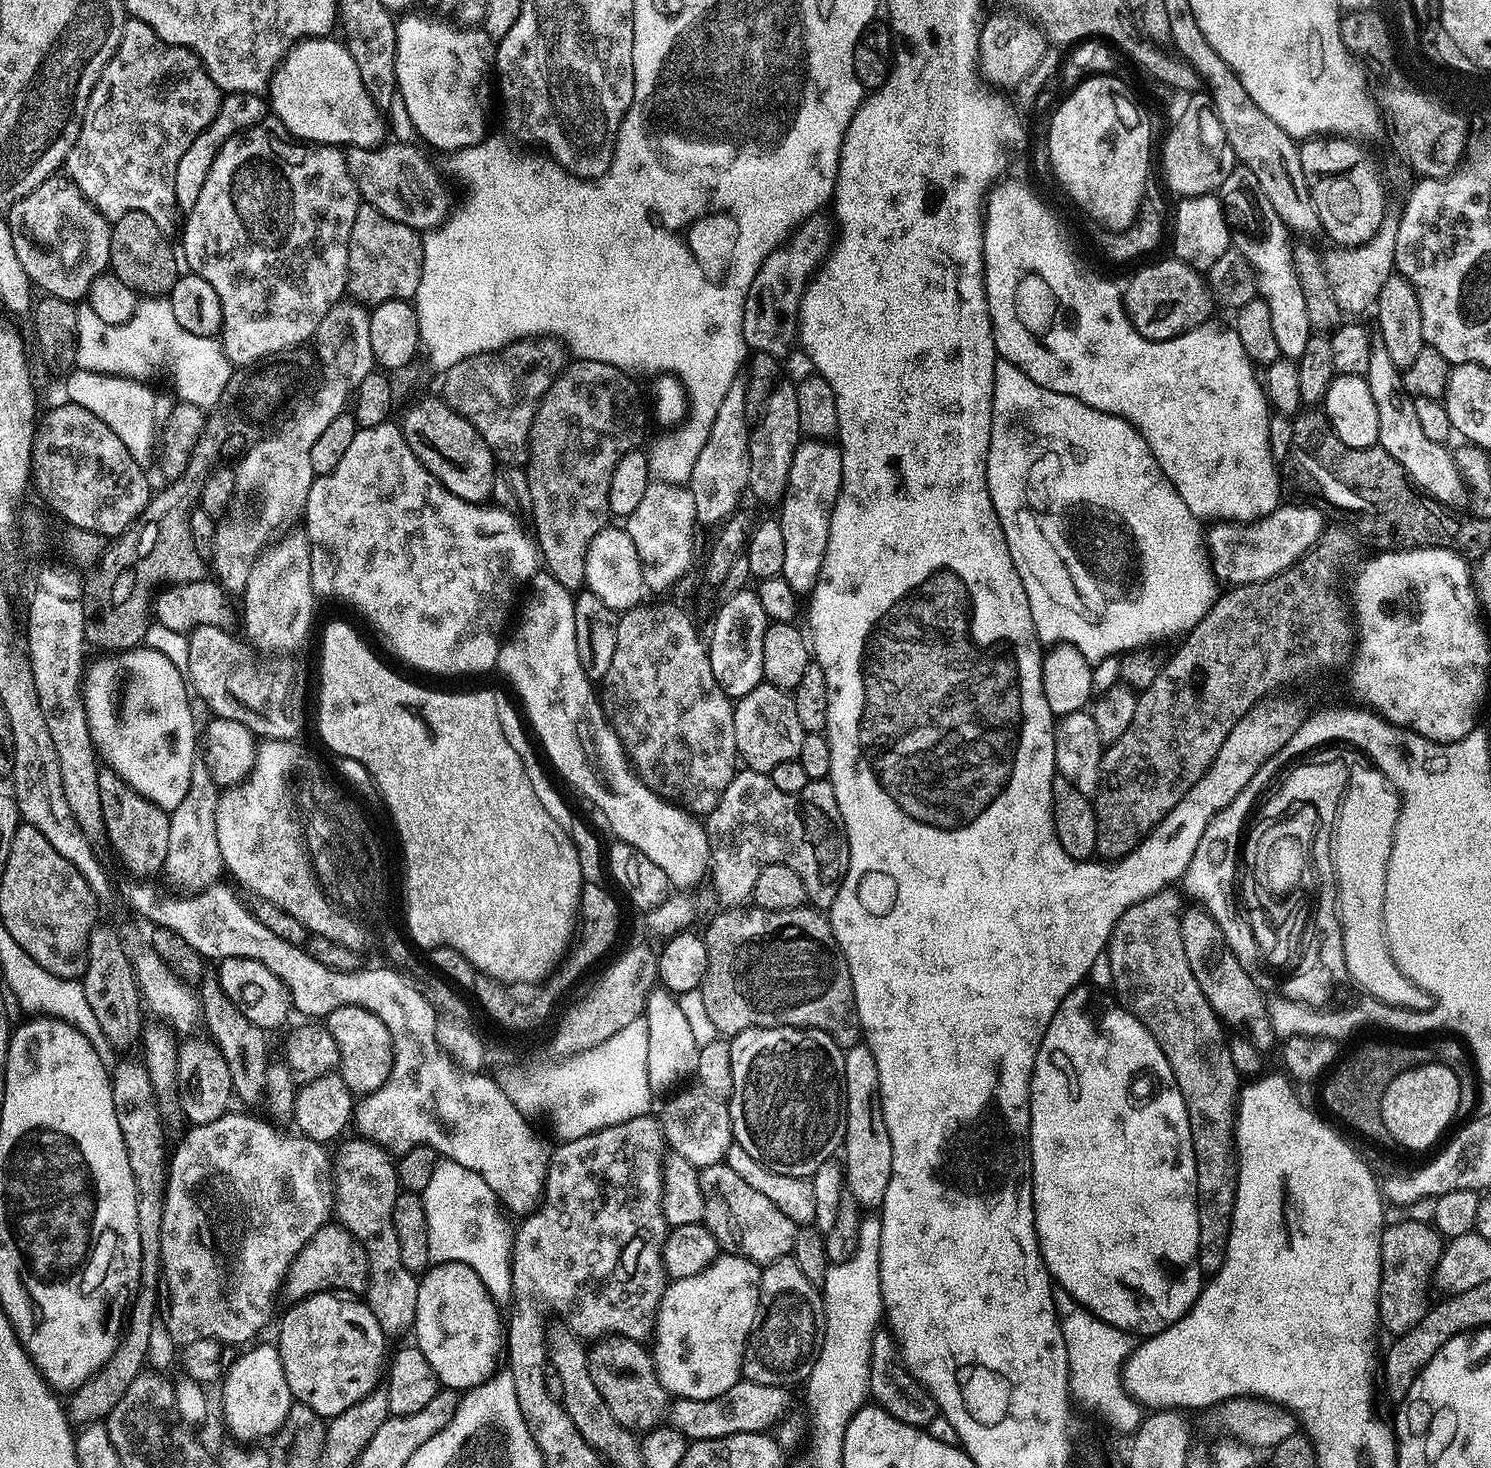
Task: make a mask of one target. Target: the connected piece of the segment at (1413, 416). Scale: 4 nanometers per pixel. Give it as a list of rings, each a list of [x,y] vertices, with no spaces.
[[[1373,339],[1371,343],[1370,370],[1366,379],[1370,394],[1374,394],[1374,406],[1378,406],[1379,447],[1384,448],[1390,458],[1394,458],[1404,467],[1408,479],[1419,491],[1445,506],[1452,506],[1451,504],[1456,504],[1459,500],[1461,503],[1465,499],[1466,489],[1460,471],[1456,468],[1453,453],[1447,452],[1449,449],[1445,445],[1430,442],[1430,438],[1426,438],[1418,422],[1418,414],[1414,410],[1414,398],[1404,391],[1401,368],[1394,366],[1386,346],[1380,339]]]

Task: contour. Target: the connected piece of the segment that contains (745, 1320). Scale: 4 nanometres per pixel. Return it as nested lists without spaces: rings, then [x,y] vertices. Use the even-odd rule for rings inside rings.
[[[720,1254],[698,1274],[690,1274],[690,1278],[672,1280],[665,1287],[654,1313],[656,1345],[651,1345],[650,1355],[660,1384],[673,1397],[715,1398],[725,1394],[726,1390],[741,1380],[744,1347],[748,1345],[748,1335],[756,1324],[761,1271],[761,1265],[744,1256]]]

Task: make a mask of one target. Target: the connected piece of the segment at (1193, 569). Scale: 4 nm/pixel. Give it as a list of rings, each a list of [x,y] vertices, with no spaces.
[[[997,359],[994,366],[994,398],[992,399],[992,425],[990,426],[990,450],[986,478],[1002,534],[1006,534],[1006,546],[1010,546],[1010,558],[1014,558],[1016,576],[1022,578],[1026,598],[1030,602],[1030,618],[1034,618],[1034,630],[1041,645],[1073,644],[1088,663],[1097,664],[1111,656],[1143,649],[1159,640],[1168,640],[1171,636],[1183,637],[1212,608],[1212,601],[1218,595],[1218,577],[1206,547],[1206,532],[1201,521],[1182,502],[1182,494],[1174,490],[1170,478],[1162,474],[1162,466],[1153,458],[1150,446],[1137,434],[1130,422],[1102,410],[1094,410],[1073,396],[1058,394],[1038,386],[1017,364],[1009,360]]]

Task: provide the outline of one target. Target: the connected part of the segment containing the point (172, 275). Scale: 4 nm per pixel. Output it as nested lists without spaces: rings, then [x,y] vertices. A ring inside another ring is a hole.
[[[131,211],[113,221],[109,258],[112,275],[137,292],[137,295],[146,298],[165,297],[180,275],[180,262],[168,239],[167,233],[155,225],[148,214],[141,211]]]

